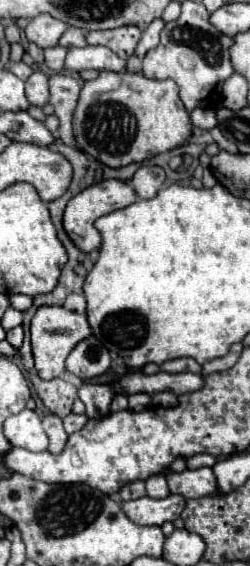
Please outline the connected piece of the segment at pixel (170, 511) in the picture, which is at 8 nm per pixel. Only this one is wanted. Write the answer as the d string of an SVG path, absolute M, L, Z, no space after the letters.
M168 495L164 499L152 499L152 497L140 497L134 501L120 501L122 511L128 515L128 519L142 527L162 525L166 521L174 521L182 509L186 499L182 495Z

